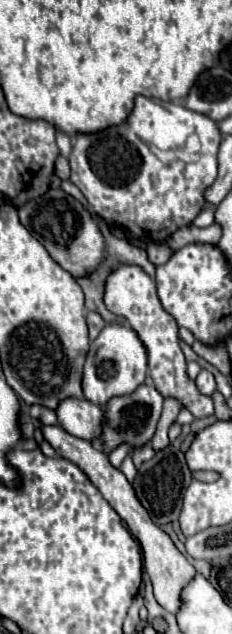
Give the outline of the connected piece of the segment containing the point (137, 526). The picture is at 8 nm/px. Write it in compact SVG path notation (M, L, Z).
M41 425L41 433L45 437L45 441L57 451L57 455L61 455L63 459L69 459L71 463L75 463L87 477L89 481L101 491L101 495L107 499L107 503L117 511L117 515L127 523L131 535L139 541L141 551L143 551L143 567L153 583L153 591L155 591L155 599L157 603L167 609L169 613L177 613L181 607L181 593L183 589L193 581L195 577L195 569L193 565L177 551L177 547L173 545L173 541L169 539L169 535L157 527L151 517L147 515L147 511L143 511L143 505L139 503L139 499L135 499L135 491L131 491L129 481L125 479L125 475L115 469L107 455L103 455L103 451L99 451L91 441L79 439L67 431L63 431L59 425Z

